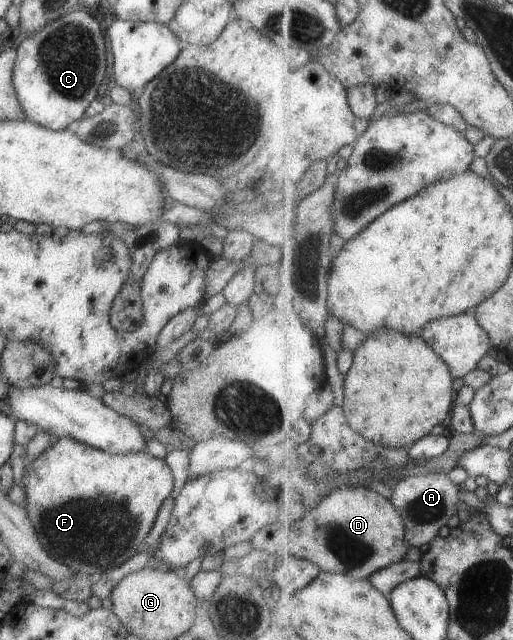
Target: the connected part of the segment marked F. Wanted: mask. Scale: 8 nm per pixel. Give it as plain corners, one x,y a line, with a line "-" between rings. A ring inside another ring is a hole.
63,438
57,440
56,444
51,444
31,465
27,465
26,474
25,477
23,477
21,485
25,487
26,491
27,499
25,508
28,511
29,519
34,523
34,529
37,530
40,542
43,544
47,553
57,561
70,567
77,575
95,579
103,572
123,565
125,561
131,559
133,555
136,556
141,549
145,547
145,537
147,537
147,534
151,531
151,527
153,527
153,523
155,523
155,517
157,517
163,501
165,501
165,499
171,495
171,491
173,491
173,474
171,474
171,469
165,460
152,456
148,451
111,455
102,449
88,446
74,439

